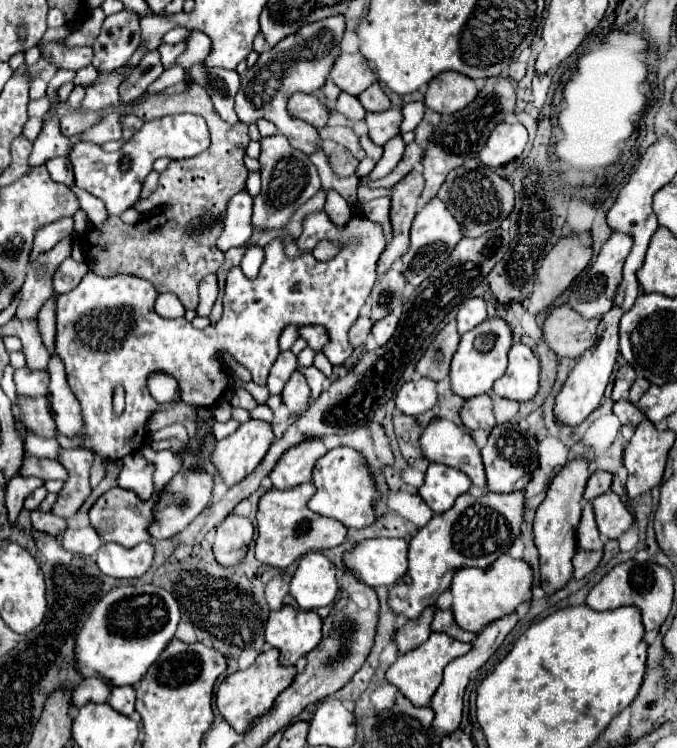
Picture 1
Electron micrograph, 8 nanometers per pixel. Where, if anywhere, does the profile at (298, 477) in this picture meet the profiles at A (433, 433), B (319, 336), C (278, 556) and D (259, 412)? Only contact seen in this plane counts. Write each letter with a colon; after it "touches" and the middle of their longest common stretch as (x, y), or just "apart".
A: apart
B: apart
C: touches (292, 487)
D: apart

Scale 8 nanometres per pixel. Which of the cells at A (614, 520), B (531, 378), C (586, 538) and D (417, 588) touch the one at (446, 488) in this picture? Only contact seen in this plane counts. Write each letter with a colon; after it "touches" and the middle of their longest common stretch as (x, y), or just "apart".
A: apart
B: apart
C: apart
D: touches (452, 505)

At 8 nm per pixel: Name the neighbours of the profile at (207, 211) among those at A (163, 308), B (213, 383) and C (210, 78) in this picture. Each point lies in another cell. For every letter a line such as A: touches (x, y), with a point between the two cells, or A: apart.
A: touches (177, 297)
B: touches (130, 274)
C: touches (213, 104)

